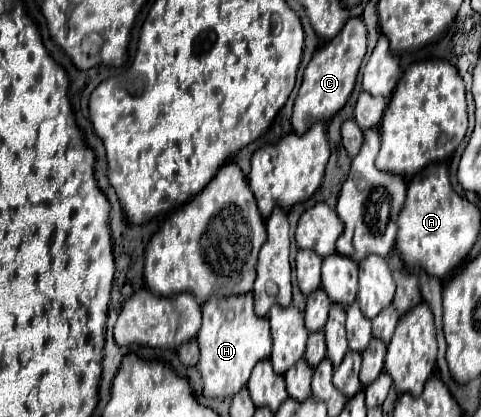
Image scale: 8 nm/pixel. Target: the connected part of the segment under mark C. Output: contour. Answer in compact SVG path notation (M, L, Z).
M349 19L349 23L345 23L345 27L341 29L341 33L331 39L329 43L325 43L321 49L317 49L317 53L313 55L313 59L309 61L305 73L303 73L303 83L299 87L297 99L295 99L295 107L293 107L293 131L297 135L303 135L313 123L327 123L331 121L331 117L343 109L343 105L347 103L355 81L357 81L357 73L361 67L361 61L365 57L367 51L367 31L365 31L365 23L361 19Z

